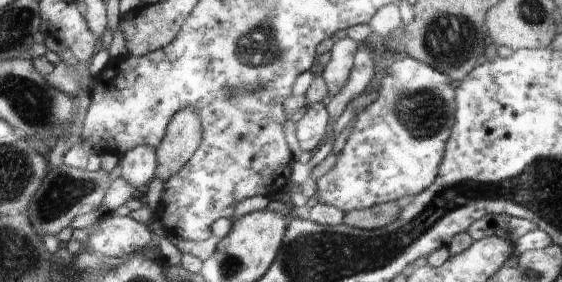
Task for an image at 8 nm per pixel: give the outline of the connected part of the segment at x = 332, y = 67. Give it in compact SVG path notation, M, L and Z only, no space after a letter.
M348 36L333 44L330 61L321 73L329 96L335 97L346 84L353 67L353 56L358 45L354 39L348 38Z

